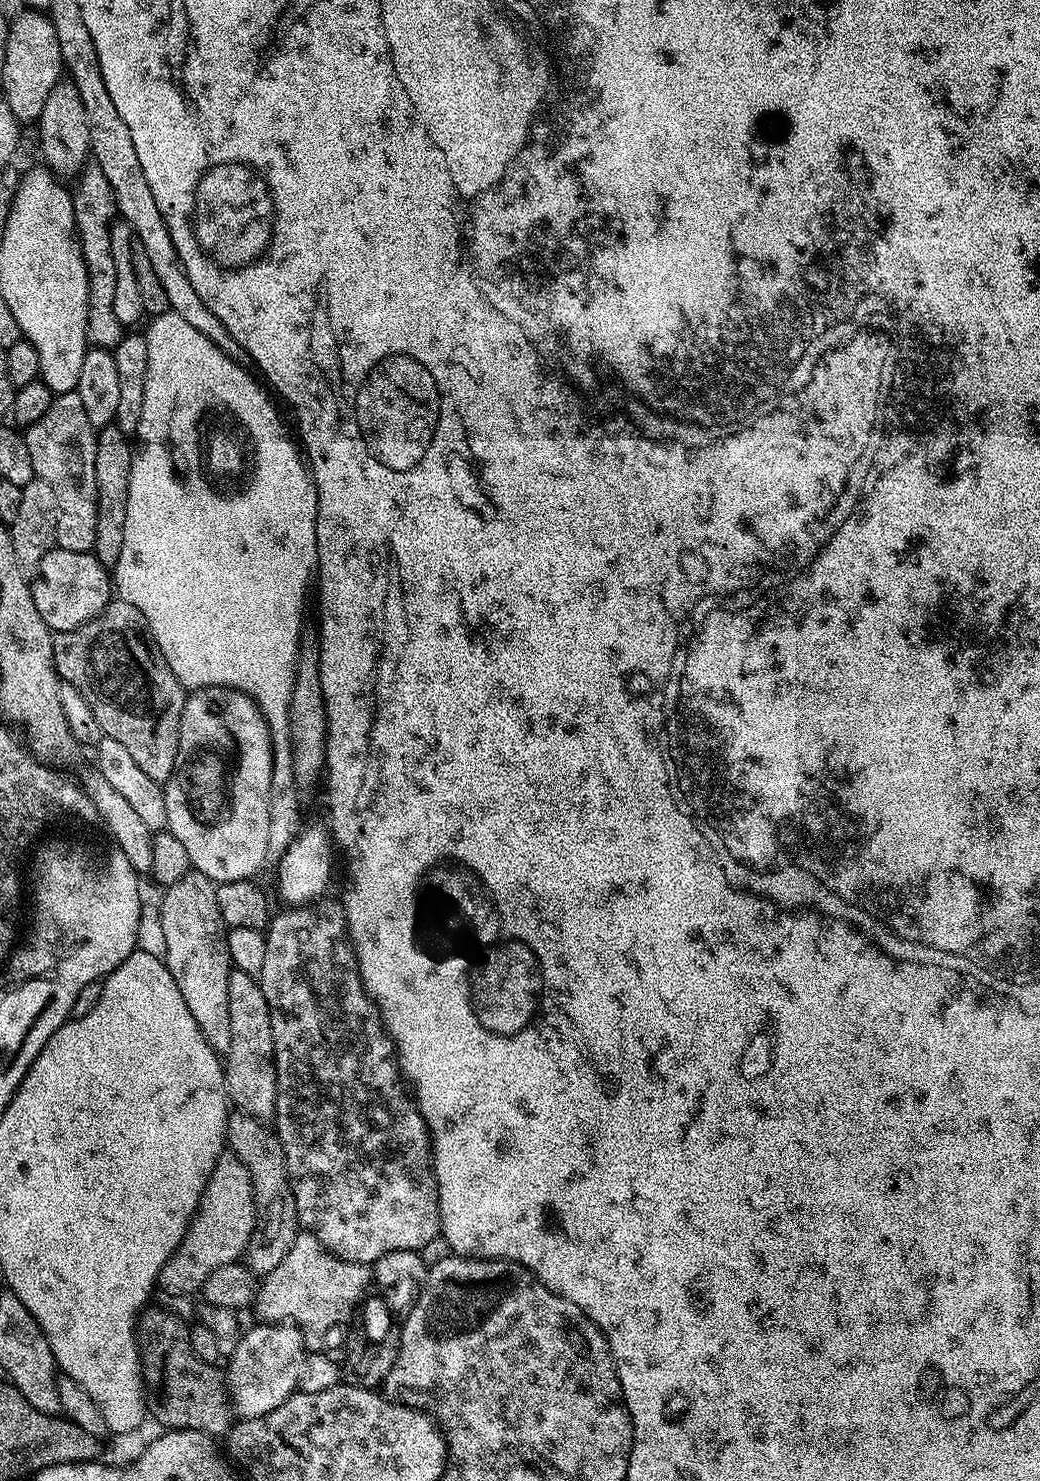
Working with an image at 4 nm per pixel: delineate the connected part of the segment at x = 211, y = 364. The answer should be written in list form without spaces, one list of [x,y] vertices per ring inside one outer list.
[[[166,311],[161,316],[151,317],[147,324],[148,329],[143,333],[146,338],[146,394],[142,398],[140,425],[135,430],[135,435],[140,436],[140,445],[138,443],[135,445],[132,454],[126,498],[126,531],[122,533],[122,554],[118,554],[118,562],[114,569],[114,592],[119,599],[130,602],[130,606],[138,606],[138,610],[142,610],[158,650],[162,650],[170,670],[174,670],[174,678],[178,678],[178,682],[185,690],[236,688],[256,701],[258,710],[264,715],[264,721],[268,723],[273,746],[270,778],[270,842],[266,842],[266,854],[268,864],[276,866],[279,865],[290,842],[302,827],[299,812],[301,789],[294,778],[288,700],[296,685],[296,659],[301,649],[300,637],[306,628],[304,603],[308,600],[308,583],[311,580],[313,583],[314,573],[318,568],[316,483],[312,480],[312,473],[293,433],[292,436],[288,433],[288,428],[284,425],[279,410],[276,409],[277,401],[269,395],[265,385],[251,371],[248,373],[243,368],[245,366],[243,363],[230,359],[221,348],[216,347],[213,340],[206,338],[206,334],[194,330],[194,326],[190,326],[190,322],[186,322],[186,318],[182,318],[177,312]]]

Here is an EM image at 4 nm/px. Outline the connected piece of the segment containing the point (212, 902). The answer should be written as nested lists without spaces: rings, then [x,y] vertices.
[[[195,870],[187,872],[178,882],[167,885],[163,889],[164,897],[158,900],[163,933],[166,934],[166,952],[163,961],[167,964],[174,982],[178,982],[178,990],[182,990],[182,998],[186,1001],[186,1010],[194,1014],[194,1022],[198,1022],[198,1030],[202,1030],[202,1038],[218,1054],[227,1054],[230,1050],[230,974],[233,972],[232,959],[228,953],[228,934],[222,914],[218,910],[216,884],[210,878]]]

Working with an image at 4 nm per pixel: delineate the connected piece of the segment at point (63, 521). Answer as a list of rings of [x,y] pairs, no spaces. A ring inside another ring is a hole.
[[[61,392],[53,399],[50,410],[42,414],[34,423],[27,425],[24,432],[26,446],[30,446],[30,462],[34,462],[36,479],[46,482],[50,490],[54,490],[54,502],[58,502],[58,514],[56,515],[56,543],[55,547],[65,548],[66,550],[78,550],[79,552],[92,552],[94,549],[94,538],[96,537],[96,527],[98,526],[98,478],[94,470],[94,454],[96,453],[96,434],[97,429],[93,428],[90,418],[86,418],[86,409],[82,406],[82,398],[74,392]]]

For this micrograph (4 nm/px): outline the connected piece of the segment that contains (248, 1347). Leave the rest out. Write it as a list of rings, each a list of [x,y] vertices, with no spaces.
[[[256,1322],[249,1332],[247,1329],[241,1335],[238,1346],[232,1351],[232,1355],[226,1360],[226,1364],[228,1364],[226,1383],[235,1415],[249,1420],[258,1418],[262,1414],[270,1414],[270,1410],[282,1406],[282,1402],[286,1402],[286,1398],[290,1398],[293,1392],[300,1387],[300,1375],[305,1355],[303,1331],[291,1322]]]

